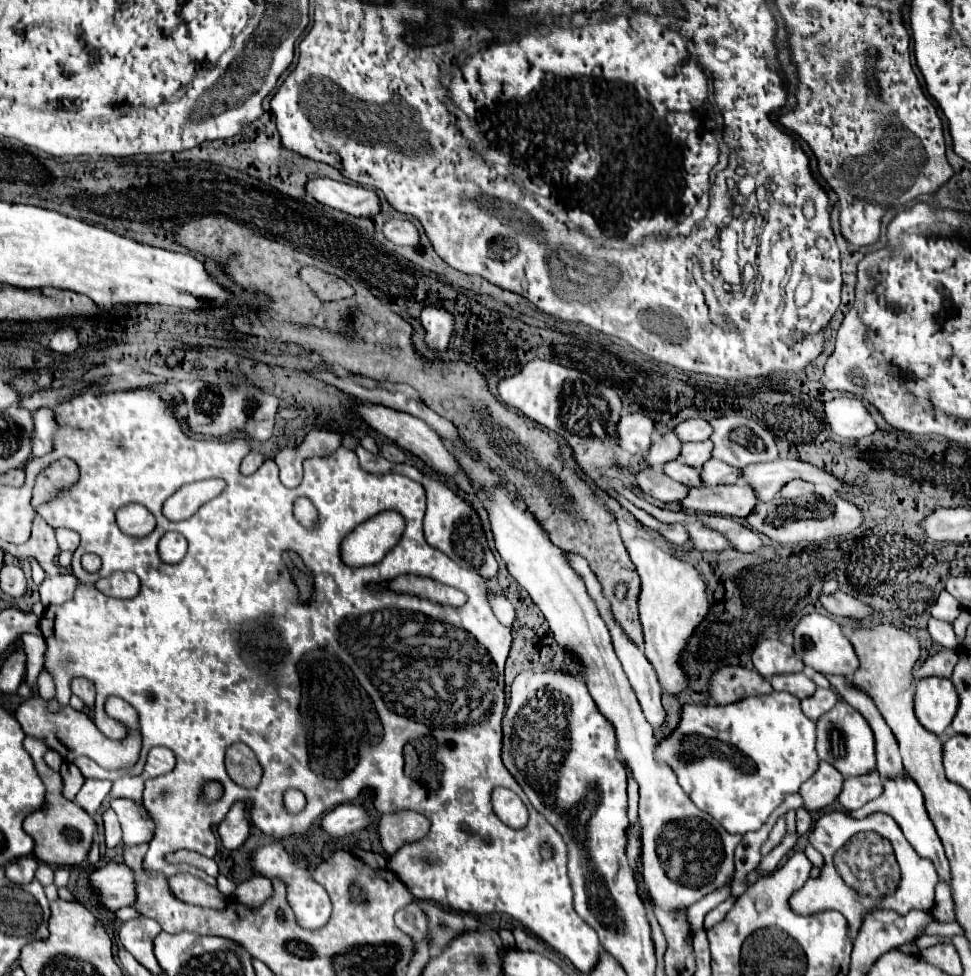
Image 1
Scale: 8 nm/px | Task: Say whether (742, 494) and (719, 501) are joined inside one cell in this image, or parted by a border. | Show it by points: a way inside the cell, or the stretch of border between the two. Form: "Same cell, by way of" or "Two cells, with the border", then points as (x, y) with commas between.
Same cell, by way of (730, 504)

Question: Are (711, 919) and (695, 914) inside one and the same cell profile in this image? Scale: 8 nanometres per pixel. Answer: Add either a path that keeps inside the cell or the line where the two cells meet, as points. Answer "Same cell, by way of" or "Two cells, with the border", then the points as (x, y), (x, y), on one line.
Two cells, with the border (703, 928), (704, 918), (707, 915), (707, 913), (716, 908), (720, 903), (724, 902), (727, 898), (731, 896)

